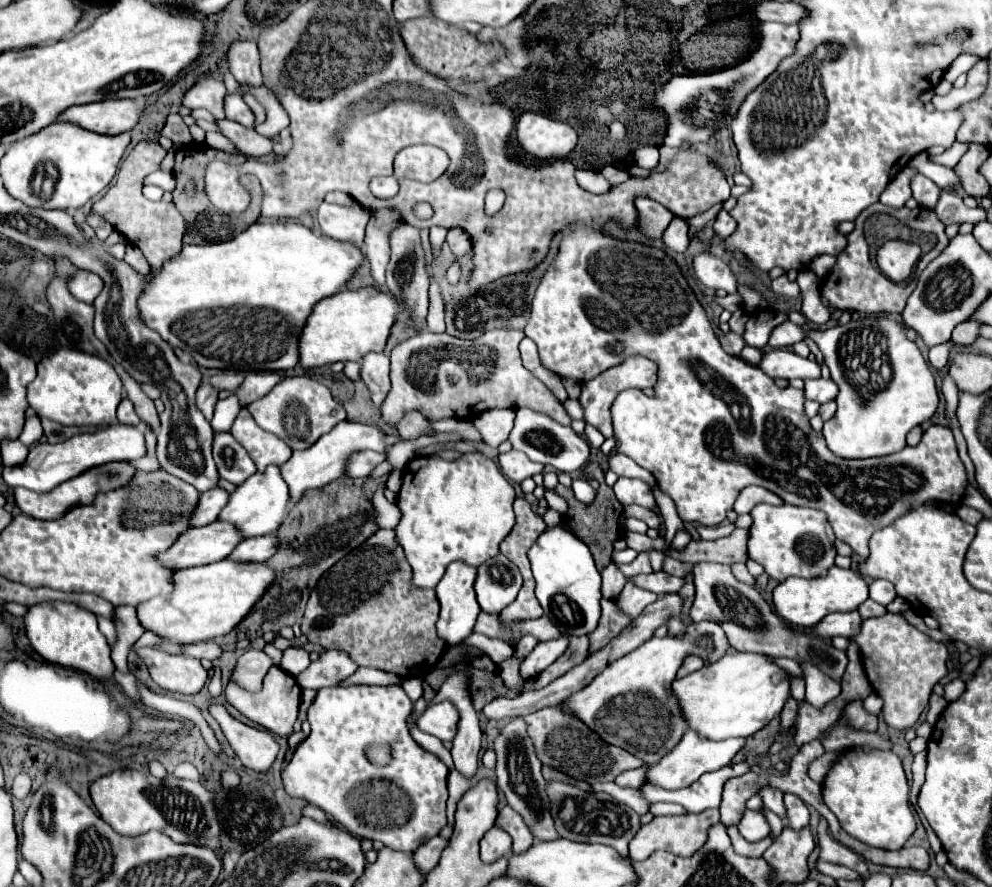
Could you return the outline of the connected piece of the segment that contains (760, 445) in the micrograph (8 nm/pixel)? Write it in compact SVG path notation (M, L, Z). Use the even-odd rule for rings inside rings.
M581 225L565 233L533 297L525 335L535 341L545 369L559 377L575 379L577 383L597 377L605 369L623 363L629 355L645 355L659 363L655 399L645 399L651 407L645 413L641 411L643 405L635 403L633 413L629 413L629 435L615 435L615 441L621 453L655 475L659 489L675 501L679 517L687 523L719 525L725 513L733 509L743 487L761 485L779 495L785 503L825 511L837 539L845 541L859 557L867 559L869 537L897 517L923 503L961 503L963 499L967 473L957 455L957 445L949 427L931 425L919 445L905 447L885 457L849 461L833 455L823 435L809 425L809 417L803 411L803 389L777 387L759 367L721 349L705 311L699 311L699 305L695 305L695 293L683 277L681 267L663 249L615 239L597 225Z

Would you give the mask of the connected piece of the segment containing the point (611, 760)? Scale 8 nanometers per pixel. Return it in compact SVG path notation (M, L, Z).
M561 705L543 707L543 709L527 715L525 721L529 725L529 737L533 739L533 743L537 747L537 757L541 759L541 763L555 767L573 779L585 779L589 783L613 781L619 773L623 773L627 769L637 769L643 765L641 759L623 751L621 747L603 743L603 739L597 733L593 733L573 713L563 711Z

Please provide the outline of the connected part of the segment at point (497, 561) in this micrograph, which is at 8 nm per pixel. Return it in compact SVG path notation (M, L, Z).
M499 553L493 559L485 561L479 567L475 581L475 593L481 609L489 613L499 613L515 601L521 583L523 579L519 569L505 555Z

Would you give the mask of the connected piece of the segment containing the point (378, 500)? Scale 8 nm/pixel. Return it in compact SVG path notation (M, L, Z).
M383 485L373 495L373 507L377 507L377 525L381 529L395 529L397 527L397 523L401 519L401 511L395 503L389 503L383 497Z

